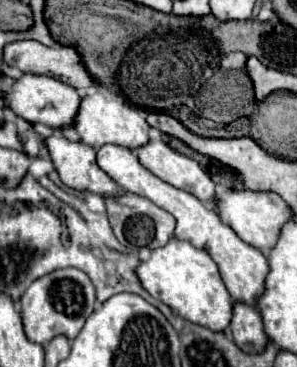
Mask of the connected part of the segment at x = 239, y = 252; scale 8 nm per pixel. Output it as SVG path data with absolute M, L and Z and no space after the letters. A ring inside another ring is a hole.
M104 145L98 149L98 165L126 191L142 195L146 199L150 199L154 205L166 209L168 213L172 213L178 221L176 225L176 239L184 239L190 245L194 245L196 249L206 249L210 253L210 257L218 263L222 279L232 295L234 301L246 303L246 305L256 305L258 299L264 293L264 281L266 275L270 273L270 265L268 259L264 257L264 253L260 249L254 249L252 245L244 243L234 229L230 229L226 223L222 223L222 219L218 217L218 213L214 209L210 209L208 205L204 205L202 201L198 201L194 195L172 187L170 183L162 181L160 177L156 177L154 173L150 173L146 167L142 167L142 163L138 161L138 155L126 147L118 147L118 145Z

